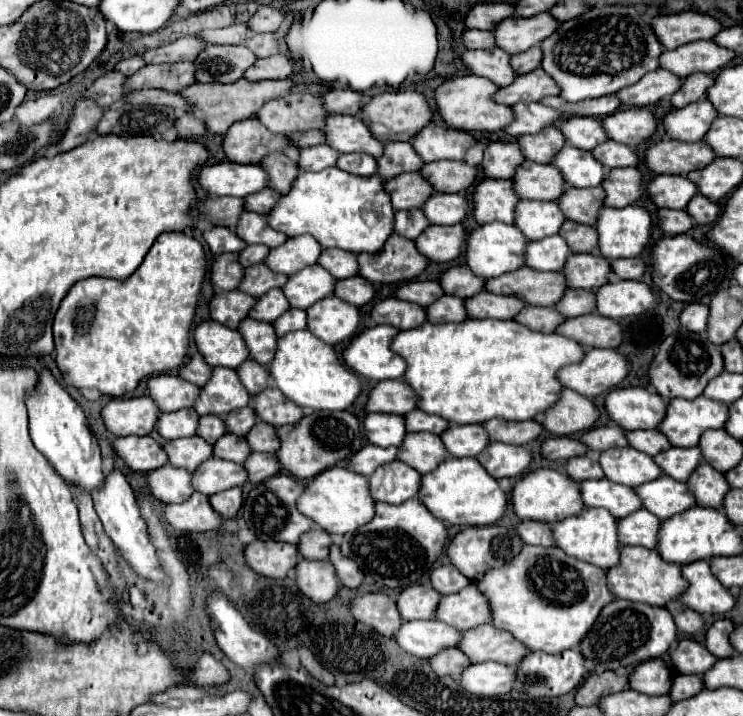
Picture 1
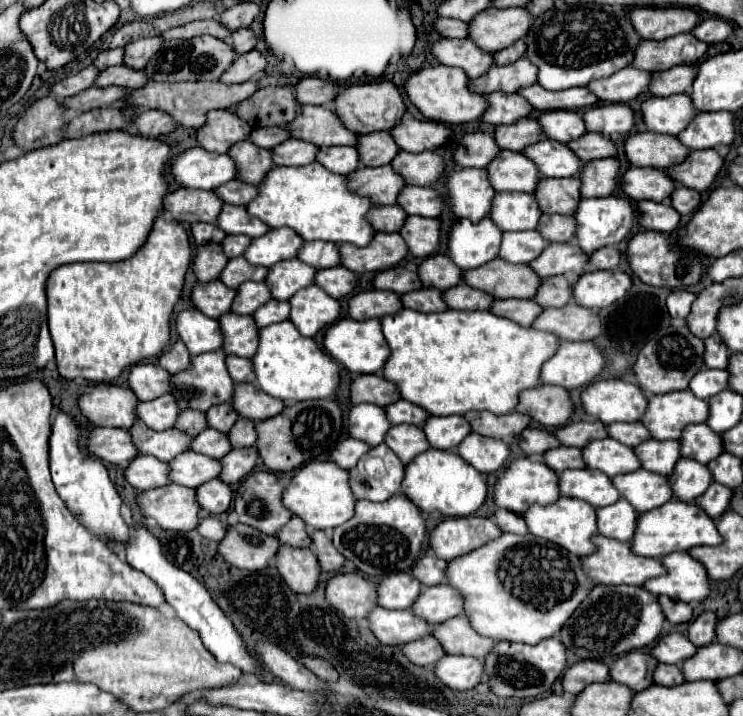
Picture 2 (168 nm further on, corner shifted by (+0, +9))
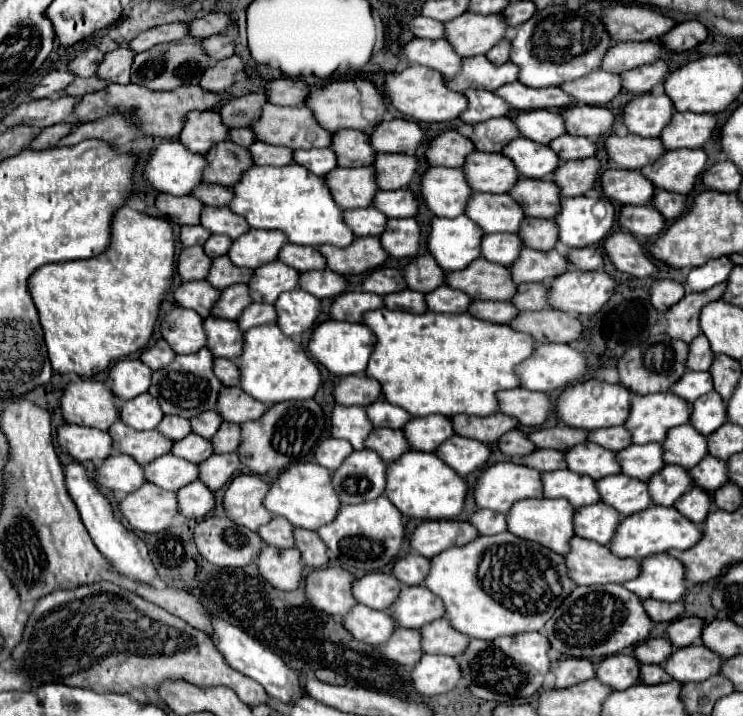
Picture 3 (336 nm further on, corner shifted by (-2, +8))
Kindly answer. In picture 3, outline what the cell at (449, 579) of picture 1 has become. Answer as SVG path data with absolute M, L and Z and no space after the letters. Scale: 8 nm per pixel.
M407 554L397 558L391 574L407 586L417 586L427 576L427 566L429 566L429 560L423 558L421 554Z

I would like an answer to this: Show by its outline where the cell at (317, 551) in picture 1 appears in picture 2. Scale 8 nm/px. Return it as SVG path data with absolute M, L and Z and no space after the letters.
M293 517L289 521L289 525L285 525L285 529L281 529L281 533L277 533L279 541L285 545L293 545L293 547L311 547L311 537L307 533L307 525L305 521L301 521L299 517Z

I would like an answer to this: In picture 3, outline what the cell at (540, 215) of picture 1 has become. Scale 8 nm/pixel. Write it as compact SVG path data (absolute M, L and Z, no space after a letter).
M473 192L467 200L465 214L485 232L517 232L525 218L519 204L507 194Z

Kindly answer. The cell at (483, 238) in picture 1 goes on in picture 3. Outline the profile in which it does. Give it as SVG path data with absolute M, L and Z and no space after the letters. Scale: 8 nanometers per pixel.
M465 214L457 218L433 218L427 236L427 250L445 270L463 270L479 258L479 226Z

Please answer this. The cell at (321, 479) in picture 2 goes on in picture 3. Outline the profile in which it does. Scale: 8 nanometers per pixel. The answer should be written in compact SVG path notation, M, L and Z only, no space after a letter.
M297 462L279 474L279 478L269 486L263 506L273 516L287 518L295 528L319 530L319 526L331 522L335 512L339 512L339 498L335 498L335 490L331 490L331 472L323 470L323 466L313 462Z

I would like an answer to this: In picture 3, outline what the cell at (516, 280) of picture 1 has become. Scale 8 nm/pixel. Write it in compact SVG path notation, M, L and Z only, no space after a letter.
M477 258L465 270L445 272L445 284L465 292L473 300L509 300L515 282L507 268Z

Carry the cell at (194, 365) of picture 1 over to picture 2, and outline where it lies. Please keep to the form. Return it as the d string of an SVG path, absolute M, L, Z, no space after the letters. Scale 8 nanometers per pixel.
M177 341L171 345L171 349L167 353L163 353L159 357L159 365L163 369L167 369L169 373L181 373L191 367L191 353L187 351L183 341Z

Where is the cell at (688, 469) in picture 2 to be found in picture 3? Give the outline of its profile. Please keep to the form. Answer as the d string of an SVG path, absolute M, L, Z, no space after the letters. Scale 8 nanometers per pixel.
M665 466L647 480L647 488L651 504L673 506L673 502L691 488L691 480L687 470L683 470L681 466Z

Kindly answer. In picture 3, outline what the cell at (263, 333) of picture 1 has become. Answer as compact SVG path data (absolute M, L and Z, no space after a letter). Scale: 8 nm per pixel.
M207 316L203 320L203 330L207 336L207 348L215 358L235 360L239 356L239 350L243 348L243 332L237 322Z

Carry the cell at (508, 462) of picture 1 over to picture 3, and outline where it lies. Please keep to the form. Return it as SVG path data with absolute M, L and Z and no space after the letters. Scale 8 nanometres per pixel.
M453 436L447 438L435 454L449 466L453 468L459 476L467 476L475 470L481 470L489 458L489 446L477 440L469 440L463 436Z

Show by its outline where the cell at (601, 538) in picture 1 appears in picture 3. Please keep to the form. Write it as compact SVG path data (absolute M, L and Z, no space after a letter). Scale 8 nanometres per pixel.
M531 498L531 500L517 500L511 510L507 512L507 530L519 538L537 542L557 554L567 554L569 540L573 538L571 514L575 514L573 506L567 506L563 498L547 500L547 498Z

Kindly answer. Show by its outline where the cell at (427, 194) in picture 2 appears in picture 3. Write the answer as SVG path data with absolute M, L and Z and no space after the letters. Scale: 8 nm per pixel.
M409 190L375 192L371 206L383 212L387 218L409 218L417 214L417 202Z

